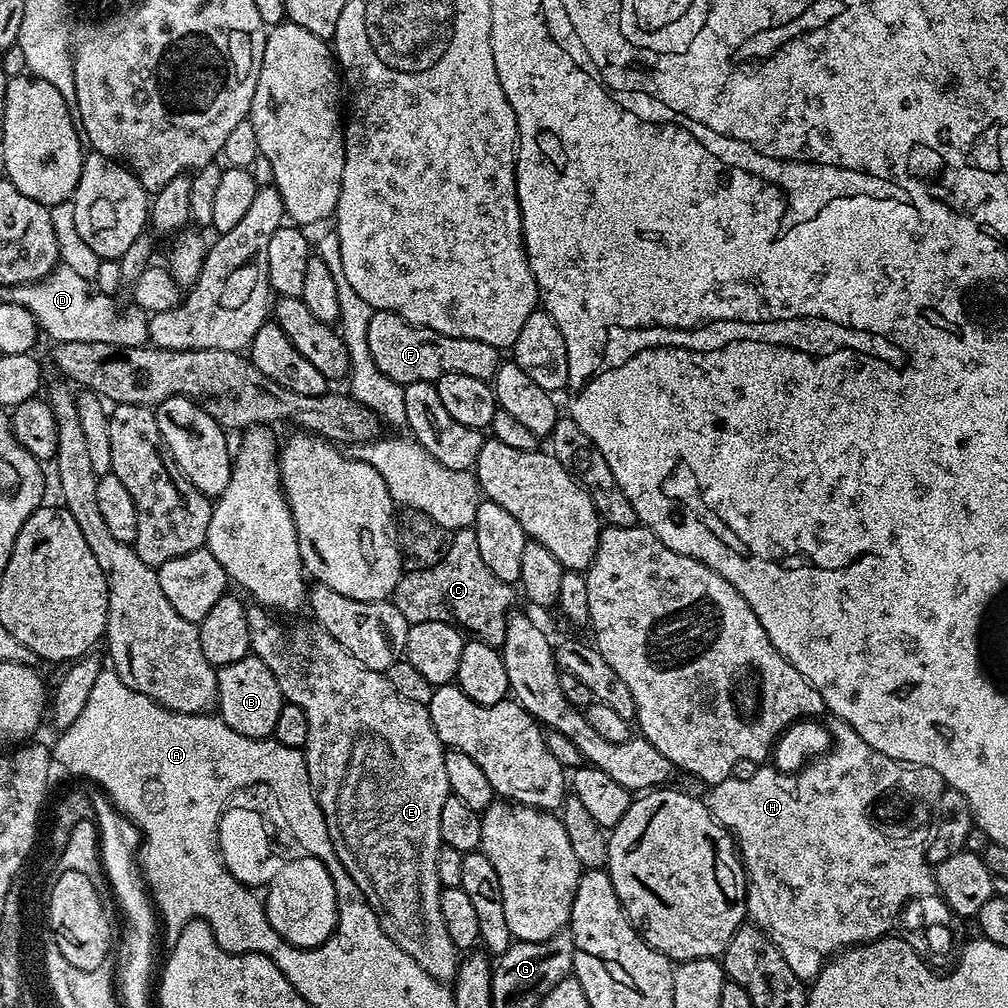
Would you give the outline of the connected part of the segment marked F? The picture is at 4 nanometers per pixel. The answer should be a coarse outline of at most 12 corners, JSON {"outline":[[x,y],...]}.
{"outline":[[373,311],[378,370],[402,385],[470,374],[492,382],[499,348]]}

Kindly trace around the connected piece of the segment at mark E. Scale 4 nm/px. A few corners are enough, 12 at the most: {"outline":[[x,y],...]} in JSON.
{"outline":[[247,611],[306,714],[330,842],[384,933],[456,980],[427,707],[321,624]]}

